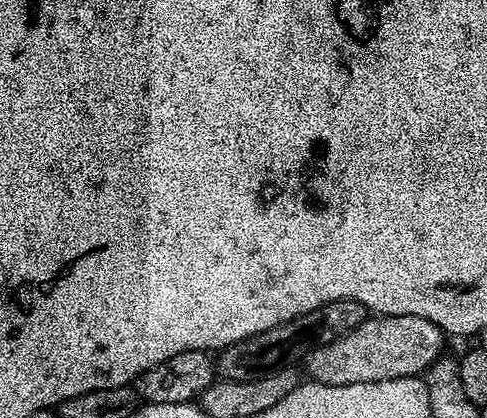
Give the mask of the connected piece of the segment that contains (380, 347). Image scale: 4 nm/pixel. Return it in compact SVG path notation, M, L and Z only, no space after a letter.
M384 314L368 316L360 328L352 328L348 336L315 345L305 355L306 370L311 379L329 386L368 384L397 378L417 378L443 357L444 335L436 324L420 316Z

